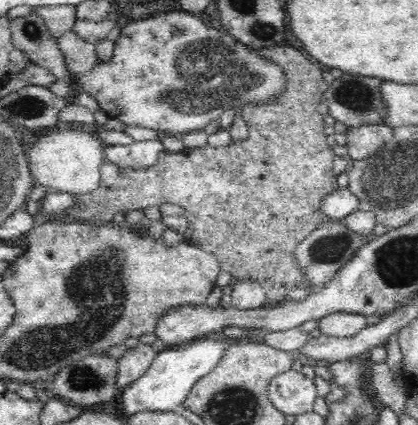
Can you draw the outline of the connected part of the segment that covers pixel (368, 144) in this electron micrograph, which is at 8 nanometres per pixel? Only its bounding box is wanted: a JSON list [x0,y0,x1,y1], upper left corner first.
[346,123,393,161]

